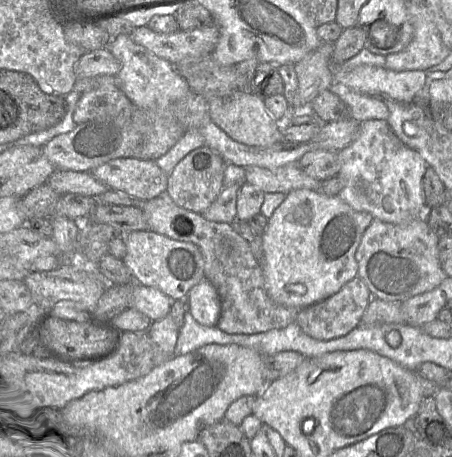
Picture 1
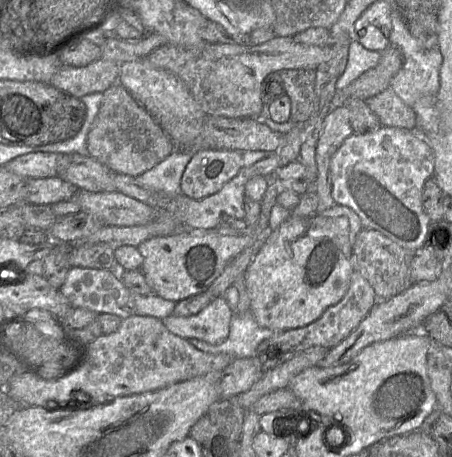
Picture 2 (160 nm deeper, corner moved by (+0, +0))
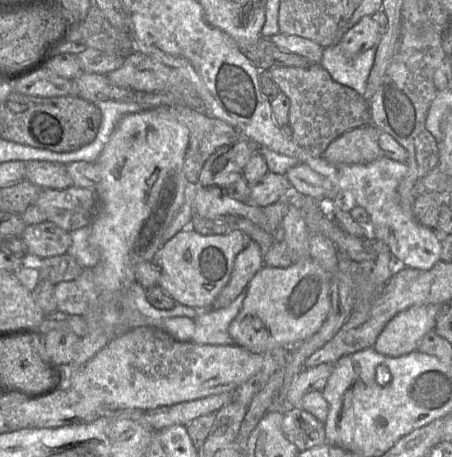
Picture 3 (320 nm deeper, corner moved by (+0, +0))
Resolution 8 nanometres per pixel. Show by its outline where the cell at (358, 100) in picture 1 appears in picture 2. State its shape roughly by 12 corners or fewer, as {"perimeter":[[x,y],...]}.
{"perimeter":[[391,87],[365,99],[382,125],[416,128],[414,110]]}

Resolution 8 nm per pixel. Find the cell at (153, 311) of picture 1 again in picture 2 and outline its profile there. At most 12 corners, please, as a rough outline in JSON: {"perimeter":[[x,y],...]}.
{"perimeter":[[71,267],[60,291],[73,308],[121,319],[131,292],[109,270]]}

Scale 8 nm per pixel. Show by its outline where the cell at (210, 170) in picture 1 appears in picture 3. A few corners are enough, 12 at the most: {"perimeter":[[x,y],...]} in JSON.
{"perimeter":[[251,139],[220,147],[197,185],[224,189],[258,147]]}

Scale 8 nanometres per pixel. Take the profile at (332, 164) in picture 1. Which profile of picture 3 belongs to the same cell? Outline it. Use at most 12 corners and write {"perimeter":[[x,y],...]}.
{"perimeter":[[269,172],[250,185],[248,204],[264,208],[292,191],[285,175]]}

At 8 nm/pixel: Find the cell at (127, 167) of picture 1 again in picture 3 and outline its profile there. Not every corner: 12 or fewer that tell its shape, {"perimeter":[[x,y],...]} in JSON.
{"perimeter":[[27,161],[25,179],[41,189],[73,186],[66,165]]}

